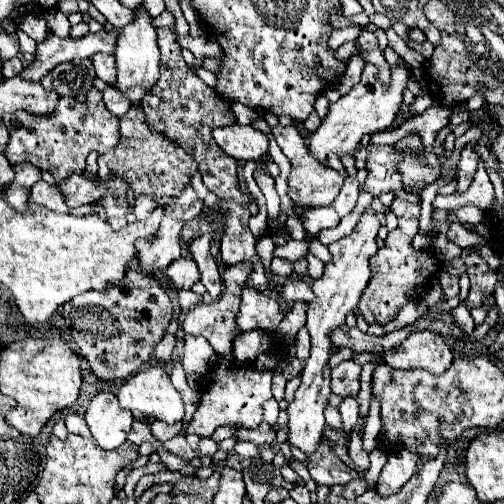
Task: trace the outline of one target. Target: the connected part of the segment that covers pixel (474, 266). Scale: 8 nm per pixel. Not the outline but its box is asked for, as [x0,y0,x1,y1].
[465,254,497,310]

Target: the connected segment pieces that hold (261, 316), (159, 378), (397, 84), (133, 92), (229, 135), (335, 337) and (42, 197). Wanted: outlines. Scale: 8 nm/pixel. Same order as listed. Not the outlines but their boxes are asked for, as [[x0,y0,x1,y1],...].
[[237,288,281,332],[117,364,185,424],[309,64,409,166],[115,8,159,104],[213,124,269,162],[331,328,383,354],[29,182,69,214]]

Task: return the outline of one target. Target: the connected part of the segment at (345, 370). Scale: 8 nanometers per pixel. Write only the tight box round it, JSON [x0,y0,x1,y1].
[331,360,361,396]

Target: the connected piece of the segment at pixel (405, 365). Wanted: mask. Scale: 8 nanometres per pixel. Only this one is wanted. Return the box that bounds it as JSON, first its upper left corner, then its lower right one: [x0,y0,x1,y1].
[383,330,453,374]

